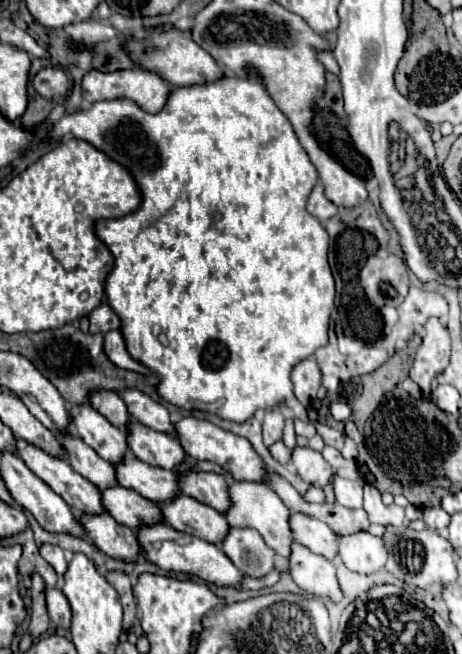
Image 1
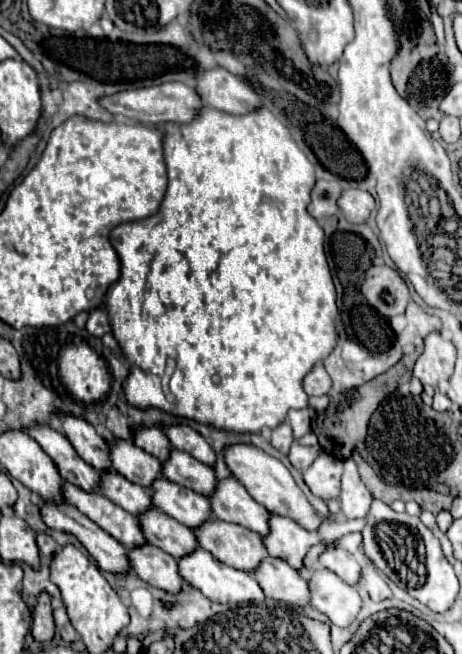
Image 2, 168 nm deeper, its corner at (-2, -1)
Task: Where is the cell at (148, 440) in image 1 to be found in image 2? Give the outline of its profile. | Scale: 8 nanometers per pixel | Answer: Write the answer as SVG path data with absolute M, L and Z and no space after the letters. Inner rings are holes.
M173 449L169 459L163 463L163 475L169 481L205 497L211 497L217 487L217 477L213 469L179 449Z

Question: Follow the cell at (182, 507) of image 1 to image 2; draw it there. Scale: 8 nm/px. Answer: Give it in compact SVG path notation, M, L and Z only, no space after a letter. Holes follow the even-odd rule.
M211 519L195 529L201 549L213 553L221 563L245 573L253 573L263 559L269 557L263 537L245 527Z

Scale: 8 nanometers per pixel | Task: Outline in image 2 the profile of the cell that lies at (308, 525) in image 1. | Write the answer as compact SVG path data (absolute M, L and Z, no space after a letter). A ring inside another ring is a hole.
M333 549L333 551L325 551L319 559L319 563L337 573L345 583L349 585L357 585L361 581L361 565L357 563L357 559L343 549Z

